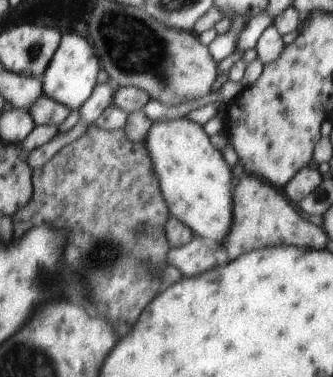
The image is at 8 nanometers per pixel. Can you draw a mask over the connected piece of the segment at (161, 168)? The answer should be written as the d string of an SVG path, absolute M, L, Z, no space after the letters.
M180 118L153 122L144 144L156 172L168 211L190 228L194 236L212 244L222 244L232 226L232 170L222 154L212 146L208 133L197 123Z

